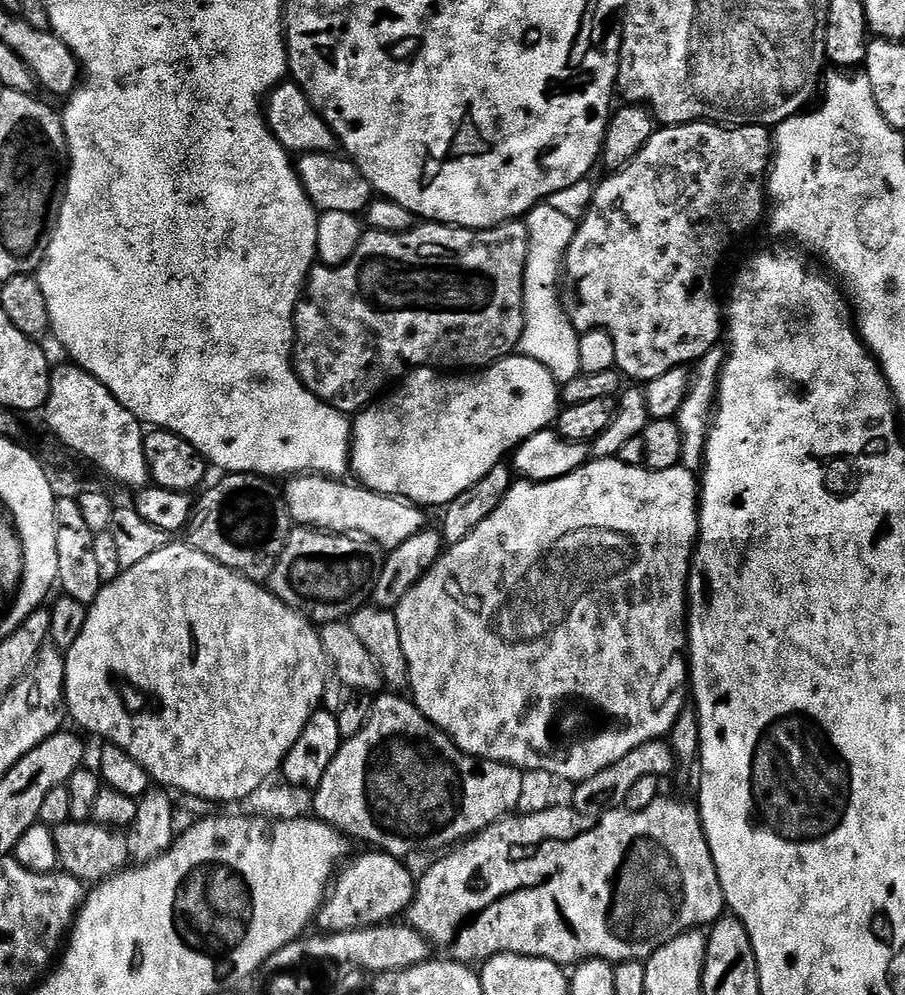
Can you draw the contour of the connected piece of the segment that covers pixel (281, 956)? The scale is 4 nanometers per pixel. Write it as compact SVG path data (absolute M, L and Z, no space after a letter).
M404 922L374 924L370 928L359 928L349 932L315 935L301 938L295 944L287 944L268 959L267 967L269 969L292 968L304 955L308 955L313 956L318 962L324 962L328 958L339 958L342 962L354 962L356 967L369 974L391 974L424 964L430 959L428 939Z

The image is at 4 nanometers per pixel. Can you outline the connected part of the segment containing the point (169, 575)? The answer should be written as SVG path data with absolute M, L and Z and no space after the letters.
M169 542L165 548L158 550L158 554L150 554L150 558L145 558L144 561L138 562L138 566L130 566L123 569L119 578L107 581L104 587L101 588L98 598L89 607L86 626L82 626L82 634L78 634L78 642L74 642L74 646L70 646L70 650L64 656L64 698L66 701L66 712L71 719L73 716L86 731L93 732L96 736L101 736L101 741L116 744L122 750L126 750L126 754L130 754L130 758L134 758L134 762L138 762L138 766L145 768L157 785L163 786L176 794L193 796L194 798L206 798L211 800L213 805L216 806L232 803L232 805L235 805L237 802L245 800L250 794L254 794L254 790L258 790L263 784L269 783L275 777L272 776L275 772L277 775L281 771L286 754L290 754L294 742L298 742L298 734L302 734L302 730L306 730L306 722L310 722L312 715L321 711L323 704L320 703L323 702L324 691L328 688L328 676L330 680L330 665L326 654L322 650L322 642L320 641L317 625L313 621L309 620L301 612L296 612L290 606L283 604L278 597L272 595L267 587L261 586L257 581L248 580L244 576L238 575L234 570L214 562L206 554L191 548L188 543L180 542L180 544L176 544L176 542Z

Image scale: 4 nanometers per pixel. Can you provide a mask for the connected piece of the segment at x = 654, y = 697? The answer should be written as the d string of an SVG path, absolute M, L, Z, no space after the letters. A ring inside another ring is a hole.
M592 458L584 467L550 482L532 484L528 480L517 479L502 506L498 506L498 510L494 510L486 522L481 522L474 534L451 545L394 610L398 634L402 638L402 650L406 653L412 703L435 728L443 730L466 754L482 760L497 760L499 764L509 764L511 768L524 772L549 771L550 774L575 782L593 778L594 774L625 758L626 754L643 743L667 737L678 714L686 706L686 700L676 695L689 679L686 655L688 575L699 536L700 485L697 473L691 468L677 466L651 472L643 466L630 466L618 458ZM564 692L581 692L583 696L596 700L596 704L604 704L608 712L616 712L616 716L620 716L622 727L616 728L616 732L608 732L608 736L600 736L600 740L555 752L552 744L548 744L548 716L552 716L552 700L556 700L556 696L564 696Z

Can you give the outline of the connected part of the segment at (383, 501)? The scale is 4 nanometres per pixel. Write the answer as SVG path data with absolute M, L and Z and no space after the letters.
M297 474L283 485L284 501L293 521L306 528L321 532L355 534L365 540L372 540L385 550L402 546L406 538L414 538L426 526L425 509L399 496L378 494L359 483L344 484L343 479L315 474Z

